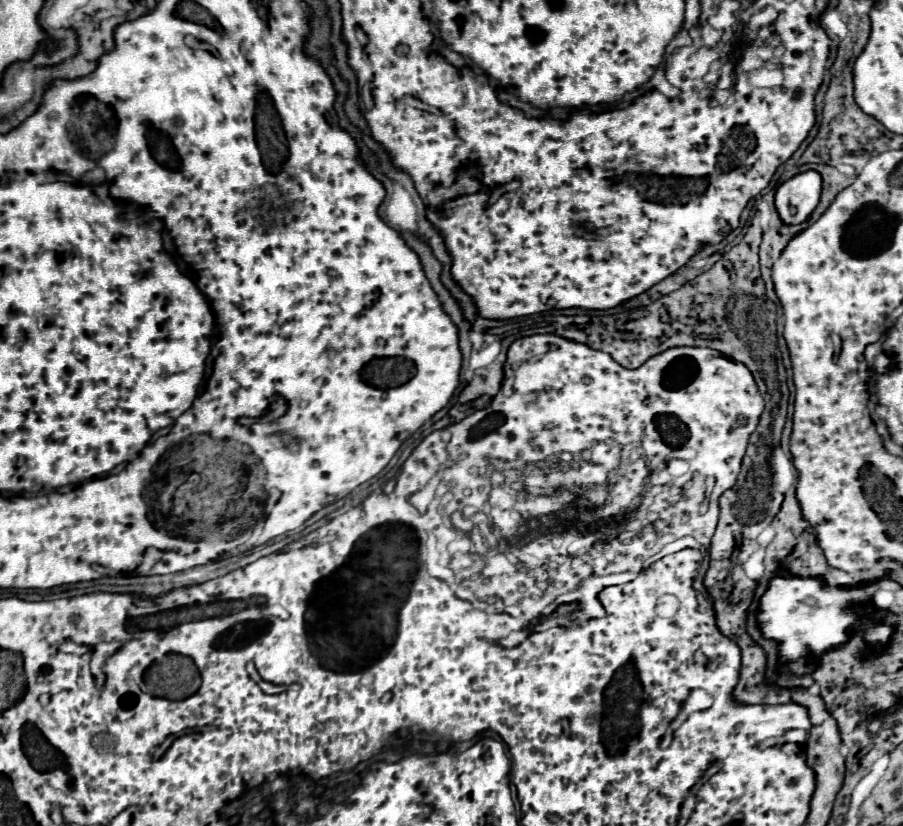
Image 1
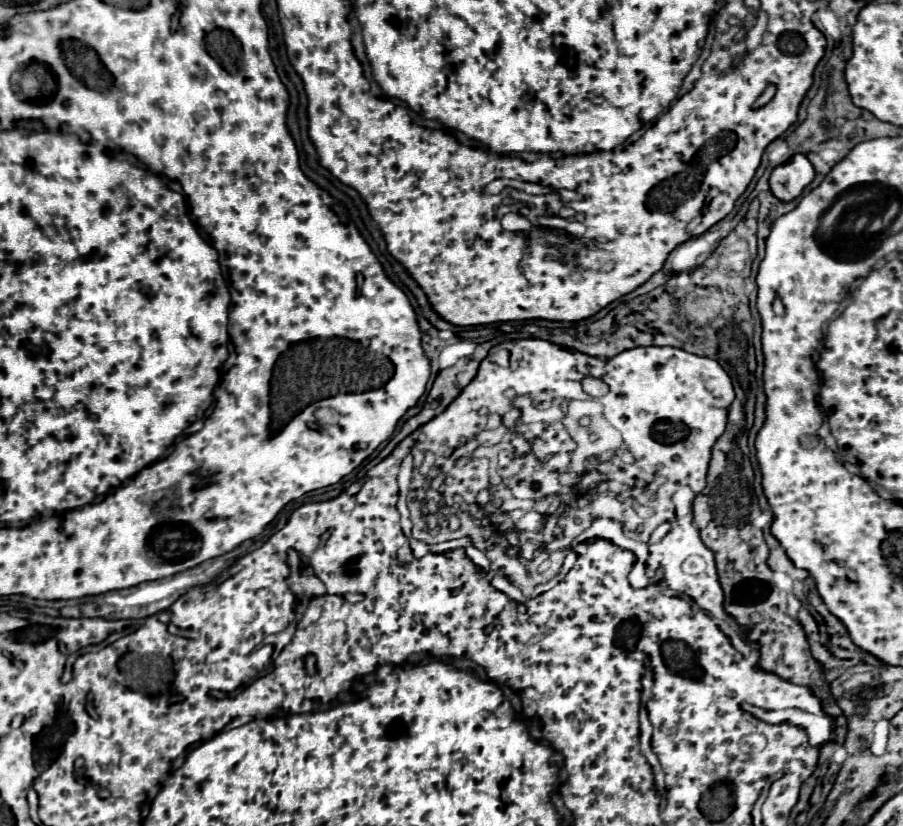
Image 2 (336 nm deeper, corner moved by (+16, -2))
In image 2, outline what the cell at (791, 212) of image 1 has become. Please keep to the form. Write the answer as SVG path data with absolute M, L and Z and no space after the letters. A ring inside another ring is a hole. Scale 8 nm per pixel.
M796 154L790 158L790 162L774 168L770 176L770 190L778 200L790 202L798 198L812 180L814 180L812 164L804 154Z

